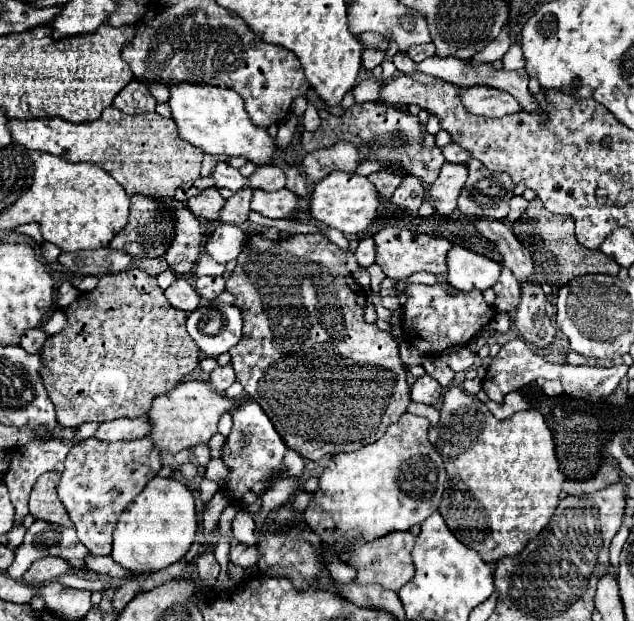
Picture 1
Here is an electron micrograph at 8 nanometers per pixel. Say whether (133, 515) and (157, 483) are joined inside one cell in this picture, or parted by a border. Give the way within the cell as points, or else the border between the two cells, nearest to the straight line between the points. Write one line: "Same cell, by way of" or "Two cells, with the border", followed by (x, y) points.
Same cell, by way of (147, 505)

